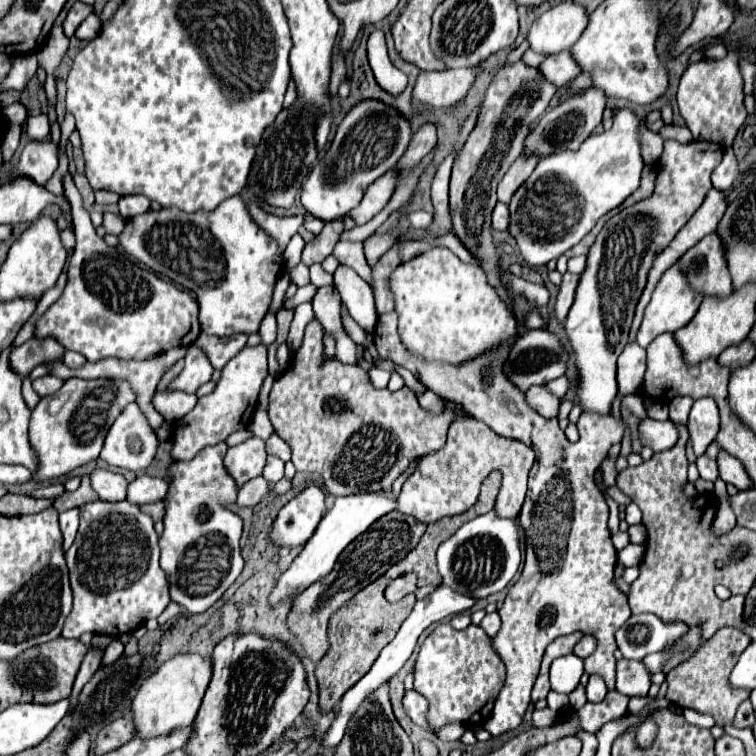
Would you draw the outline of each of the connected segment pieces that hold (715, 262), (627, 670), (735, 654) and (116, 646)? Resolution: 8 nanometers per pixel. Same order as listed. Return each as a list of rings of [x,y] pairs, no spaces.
[[[717,234],[705,236],[693,250],[681,256],[681,268],[689,284],[707,296],[729,296],[733,290],[725,248]]]
[[[621,658],[616,665],[616,690],[633,698],[647,696],[651,686],[651,674],[641,660]]]
[[[729,626],[717,630],[713,634],[713,638],[705,646],[701,646],[699,652],[693,658],[679,664],[677,668],[673,668],[667,674],[669,690],[667,690],[665,698],[675,706],[693,708],[697,712],[711,714],[719,726],[733,722],[735,710],[745,698],[749,698],[749,690],[731,686],[729,674],[737,664],[741,652],[749,646],[749,642],[751,642],[751,636],[741,632],[741,630],[735,630],[735,628],[729,628]]]
[[[115,640],[113,642],[113,646],[109,648],[109,650],[105,650],[105,658],[103,658],[103,662],[101,662],[101,666],[107,666],[107,664],[113,664],[119,656],[123,654],[123,644],[119,642],[119,640]]]

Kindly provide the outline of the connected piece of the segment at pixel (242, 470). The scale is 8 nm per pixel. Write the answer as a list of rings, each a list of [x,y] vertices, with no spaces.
[[[249,438],[229,448],[225,456],[225,468],[229,476],[235,480],[237,488],[241,488],[245,482],[261,476],[265,458],[265,442],[261,438]]]

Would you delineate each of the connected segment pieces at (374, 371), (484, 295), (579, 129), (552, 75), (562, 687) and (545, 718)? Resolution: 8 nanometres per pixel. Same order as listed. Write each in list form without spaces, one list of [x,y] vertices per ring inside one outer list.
[[[371,368],[369,376],[371,376],[373,386],[377,386],[377,388],[387,388],[387,382],[389,382],[389,376],[391,376],[391,374],[389,374],[387,370],[381,370],[381,368]]]
[[[445,248],[429,250],[401,264],[389,280],[399,314],[399,336],[409,352],[425,360],[461,364],[483,350],[491,350],[517,332],[517,320],[487,286],[485,272],[477,264],[461,262]]]
[[[589,88],[581,94],[569,96],[557,108],[543,114],[537,128],[529,132],[529,138],[525,138],[525,152],[537,152],[541,156],[549,156],[559,150],[577,150],[581,142],[601,124],[605,102],[607,102],[607,96],[599,88]]]
[[[569,50],[549,54],[539,68],[545,74],[545,78],[549,78],[549,82],[553,82],[557,88],[563,88],[581,74],[581,66],[575,62]]]
[[[575,654],[555,658],[551,664],[551,690],[571,694],[583,674],[583,660]]]
[[[543,708],[543,710],[535,710],[533,712],[533,728],[547,728],[555,722],[557,714],[551,712],[549,708]]]

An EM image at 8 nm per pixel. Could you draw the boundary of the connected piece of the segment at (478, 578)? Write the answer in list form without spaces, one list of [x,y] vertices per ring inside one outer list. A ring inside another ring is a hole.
[[[495,510],[463,524],[437,550],[437,566],[439,574],[443,576],[443,584],[471,598],[487,598],[503,590],[515,576],[519,562],[521,548],[517,520],[499,518]]]

